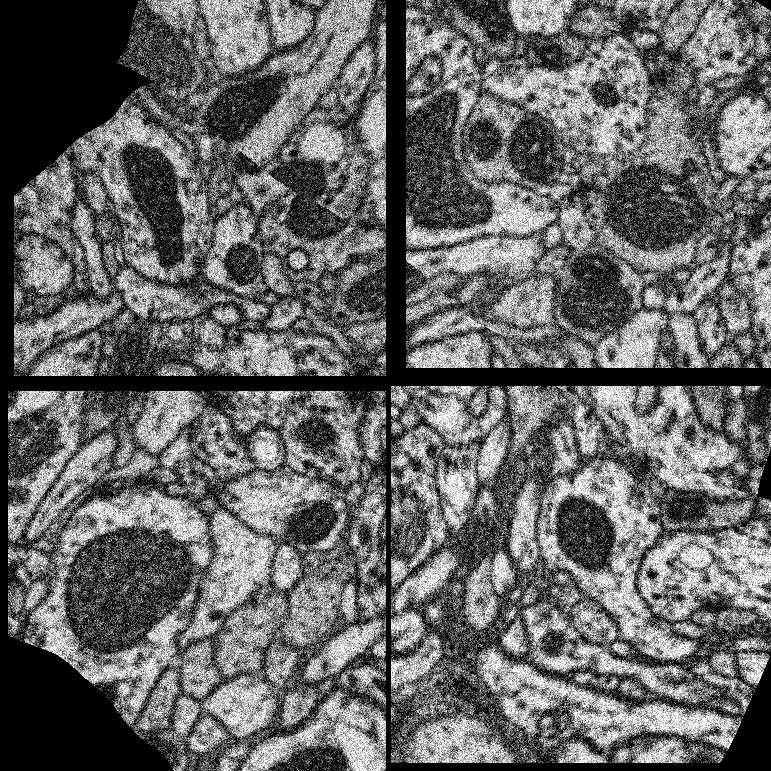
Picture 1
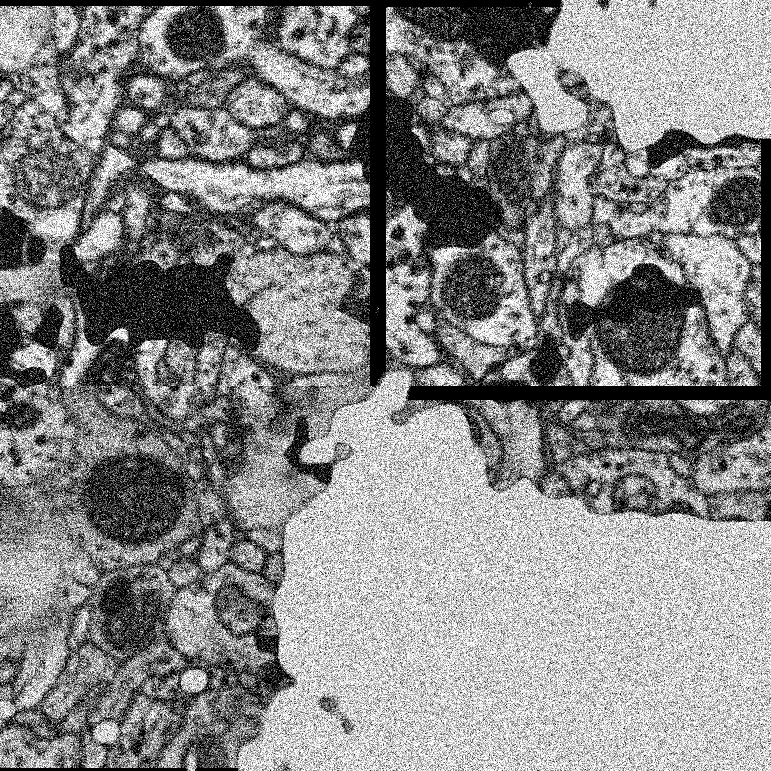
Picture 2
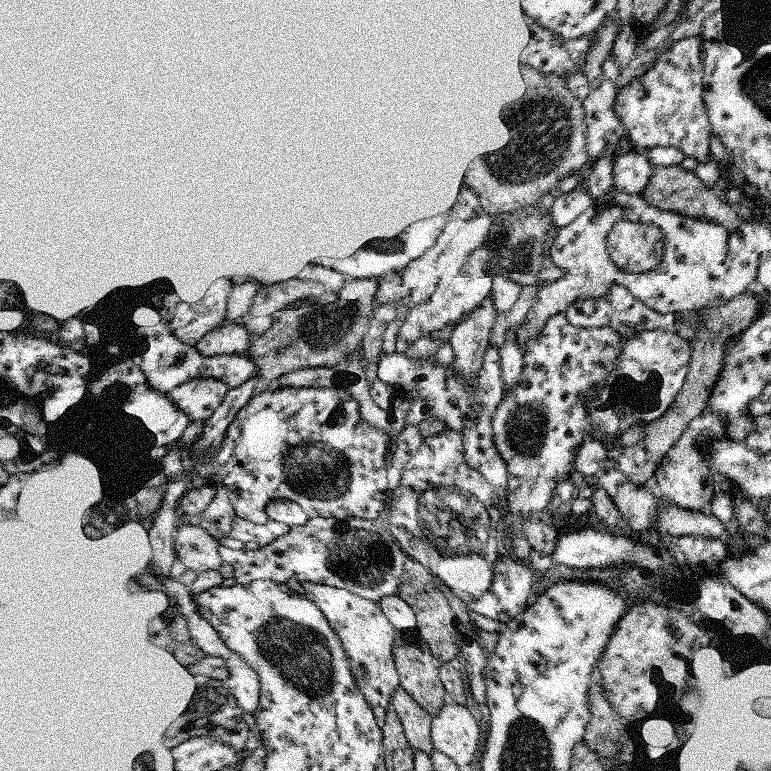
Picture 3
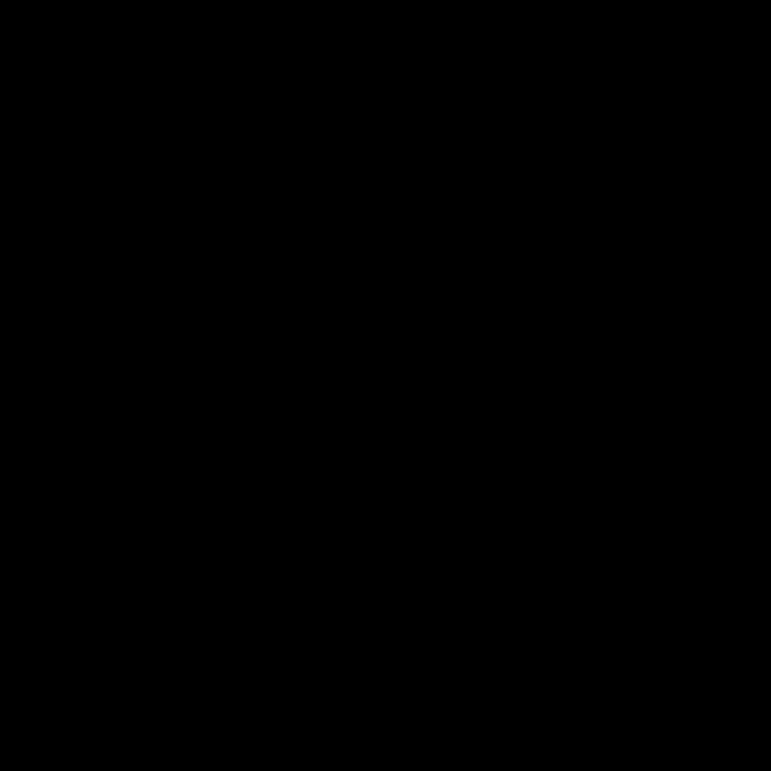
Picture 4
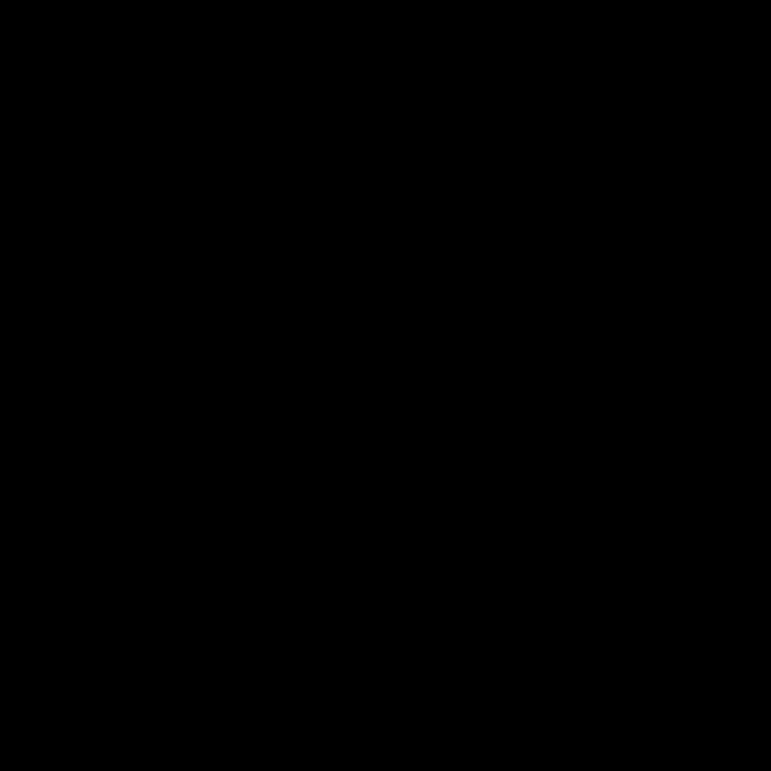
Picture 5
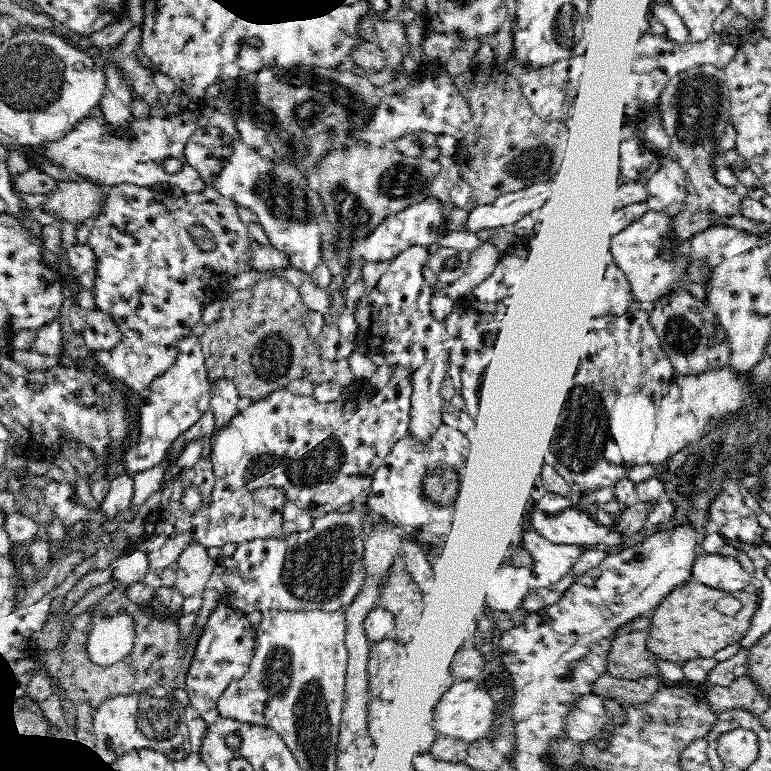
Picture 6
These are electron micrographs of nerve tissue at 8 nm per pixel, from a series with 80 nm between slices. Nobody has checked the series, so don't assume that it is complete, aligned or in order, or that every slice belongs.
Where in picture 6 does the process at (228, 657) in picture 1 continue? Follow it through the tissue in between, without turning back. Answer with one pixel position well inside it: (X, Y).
(392, 676)

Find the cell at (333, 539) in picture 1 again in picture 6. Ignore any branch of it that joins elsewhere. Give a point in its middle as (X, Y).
(323, 568)

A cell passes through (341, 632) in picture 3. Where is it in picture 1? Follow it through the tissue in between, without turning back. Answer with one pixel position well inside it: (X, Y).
(237, 573)

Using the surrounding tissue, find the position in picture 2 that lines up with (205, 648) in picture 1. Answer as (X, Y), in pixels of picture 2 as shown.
(743, 324)

